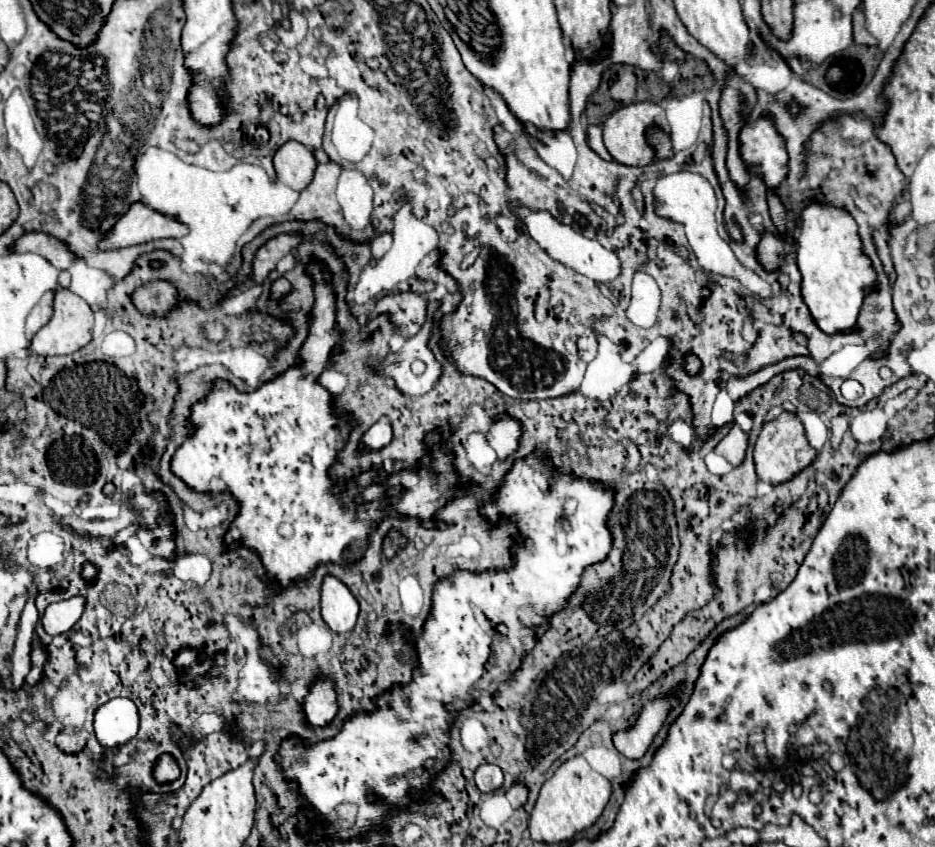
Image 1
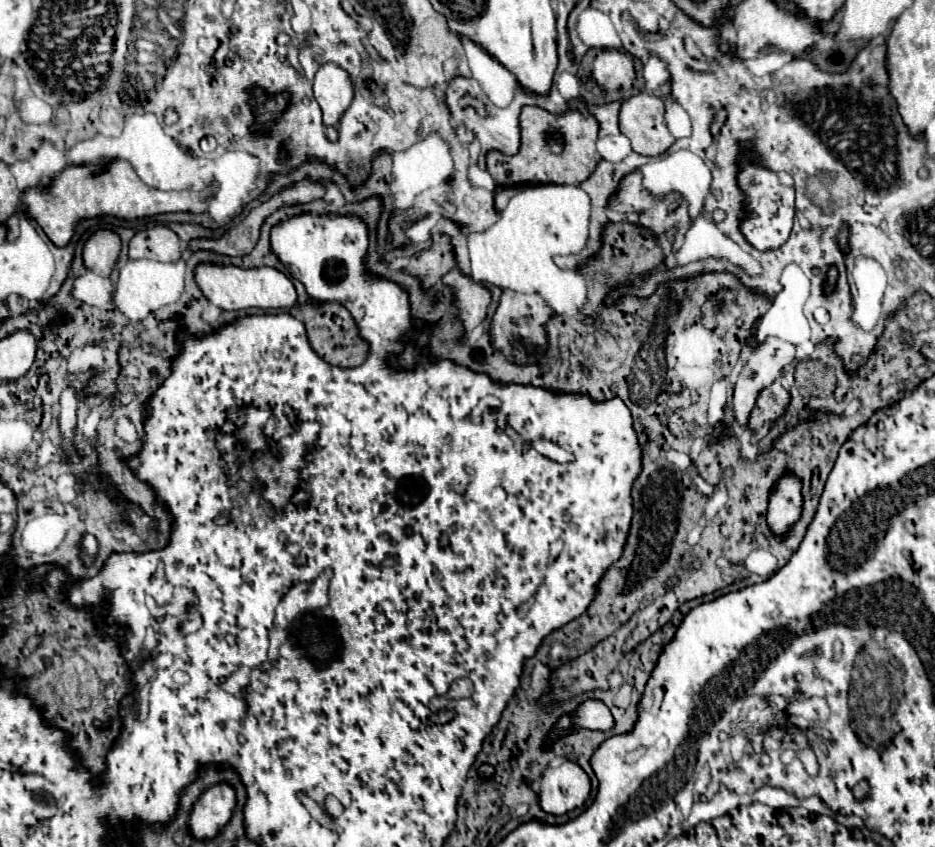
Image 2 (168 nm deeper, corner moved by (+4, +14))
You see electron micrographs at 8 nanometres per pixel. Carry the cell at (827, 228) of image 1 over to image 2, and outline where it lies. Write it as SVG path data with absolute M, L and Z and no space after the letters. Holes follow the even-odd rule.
M831 264L829 270L827 270L827 274L825 274L825 280L823 280L823 292L825 292L825 294L831 294L831 292L835 290L835 286L837 286L837 278L839 278L837 266Z

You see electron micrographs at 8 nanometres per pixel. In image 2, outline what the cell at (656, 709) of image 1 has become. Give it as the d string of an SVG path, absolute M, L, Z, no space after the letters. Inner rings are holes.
M587 700L577 708L573 718L561 718L559 724L557 724L557 730L553 734L557 736L557 734L561 734L561 730L571 728L571 726L589 728L589 730L603 730L605 732L605 730L611 730L615 726L615 720L613 720L609 708L603 702Z

